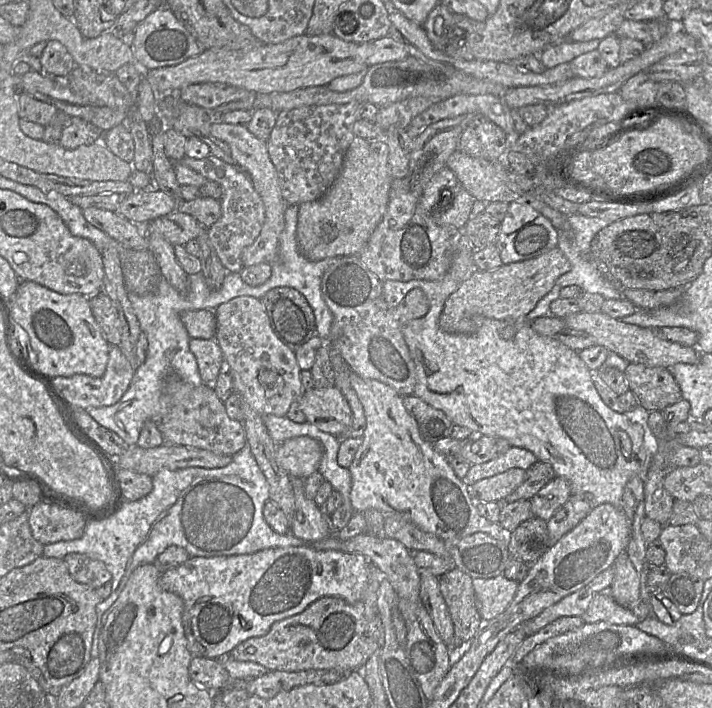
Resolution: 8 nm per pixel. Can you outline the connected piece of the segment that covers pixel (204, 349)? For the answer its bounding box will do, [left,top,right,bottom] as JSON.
[189,338,225,385]

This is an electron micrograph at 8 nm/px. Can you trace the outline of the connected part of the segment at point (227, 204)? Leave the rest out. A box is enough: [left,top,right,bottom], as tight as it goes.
[179,156,265,273]

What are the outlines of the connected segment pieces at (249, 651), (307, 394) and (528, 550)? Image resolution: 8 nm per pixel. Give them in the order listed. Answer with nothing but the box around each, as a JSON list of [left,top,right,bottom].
[[228,596,383,673],[299,386,352,437],[510,517,550,565]]

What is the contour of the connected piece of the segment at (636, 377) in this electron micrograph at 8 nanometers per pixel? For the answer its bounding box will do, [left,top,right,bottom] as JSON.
[624,363,682,412]

